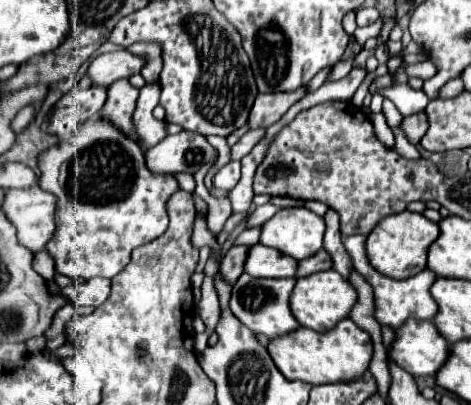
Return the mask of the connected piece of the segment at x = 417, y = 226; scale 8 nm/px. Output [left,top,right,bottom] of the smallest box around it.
[366,210,440,280]

